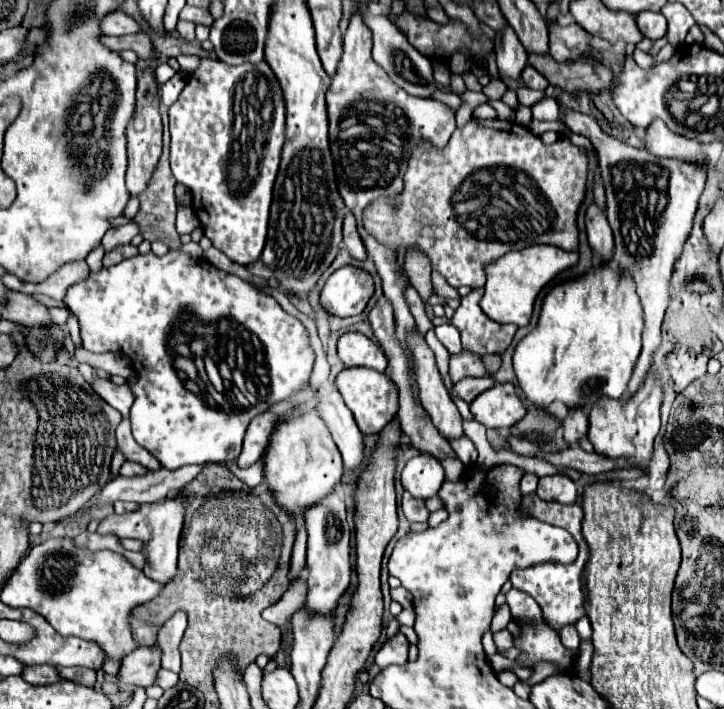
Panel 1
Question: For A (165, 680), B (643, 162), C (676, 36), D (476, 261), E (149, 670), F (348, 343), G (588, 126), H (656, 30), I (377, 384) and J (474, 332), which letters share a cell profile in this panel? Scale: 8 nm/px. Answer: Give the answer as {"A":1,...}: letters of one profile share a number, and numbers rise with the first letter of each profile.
{"A":1,"B":2,"C":3,"D":4,"E":5,"F":6,"G":2,"H":7,"I":8,"J":9}

